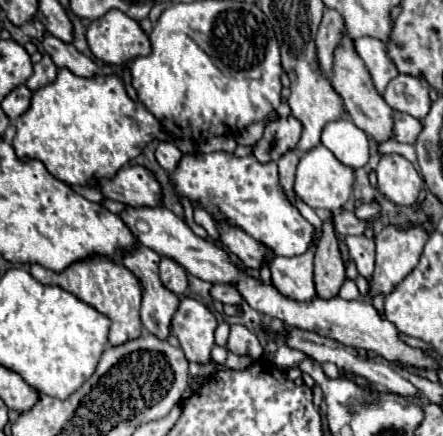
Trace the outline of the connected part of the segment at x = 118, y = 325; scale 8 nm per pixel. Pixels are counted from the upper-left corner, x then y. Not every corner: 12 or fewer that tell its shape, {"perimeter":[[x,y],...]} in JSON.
{"perimeter":[[112,258],[62,272],[32,264],[42,284],[62,286],[112,320],[110,342],[142,334],[140,282]]}

